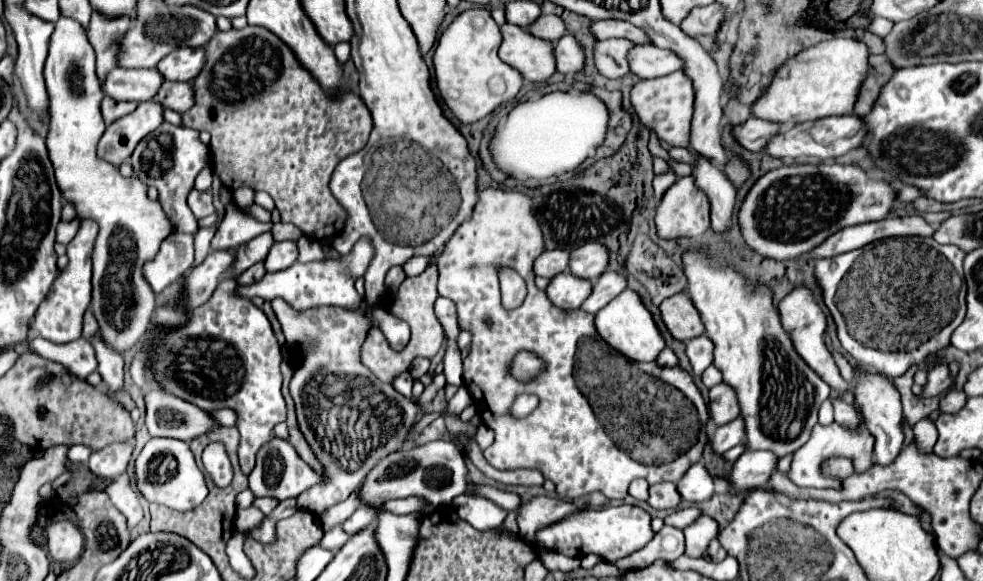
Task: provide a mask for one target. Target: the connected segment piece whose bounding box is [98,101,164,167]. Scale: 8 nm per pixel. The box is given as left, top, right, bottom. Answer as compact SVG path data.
M144 101L144 105L138 105L134 113L106 127L98 143L98 157L116 167L122 165L132 155L138 141L158 129L162 123L164 107L156 101Z

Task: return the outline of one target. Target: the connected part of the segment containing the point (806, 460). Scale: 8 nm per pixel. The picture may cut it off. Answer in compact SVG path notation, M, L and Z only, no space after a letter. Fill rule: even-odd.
M854 401L854 409L856 413L860 415L860 425L856 429L844 429L842 425L816 425L812 429L812 437L794 453L794 461L792 461L792 467L788 471L788 477L794 485L798 487L814 487L814 489L840 489L840 481L836 479L826 479L820 475L820 463L826 459L826 457L832 457L832 455L842 455L842 457L848 457L852 459L854 463L854 471L856 473L864 473L868 471L874 461L872 461L872 449L874 449L874 439L872 439L872 433L868 431L868 427L864 425L864 417L862 417L862 411L860 411L860 405L856 405Z

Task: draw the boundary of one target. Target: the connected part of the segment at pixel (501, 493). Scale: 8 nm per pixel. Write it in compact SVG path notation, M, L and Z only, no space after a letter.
M470 485L468 493L478 493L478 495L484 495L484 497L490 497L494 503L498 503L506 511L516 511L522 503L517 494L498 489L498 487L476 487L476 485Z

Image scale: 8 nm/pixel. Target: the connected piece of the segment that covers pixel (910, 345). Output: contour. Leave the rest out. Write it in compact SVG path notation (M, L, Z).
M896 237L874 241L868 245L868 249L862 247L844 255L818 259L816 277L824 289L824 303L834 317L842 347L860 365L870 367L888 379L904 375L912 365L922 363L930 353L948 347L950 335L966 315L962 273L964 255L966 253L956 245L938 245L932 237Z

